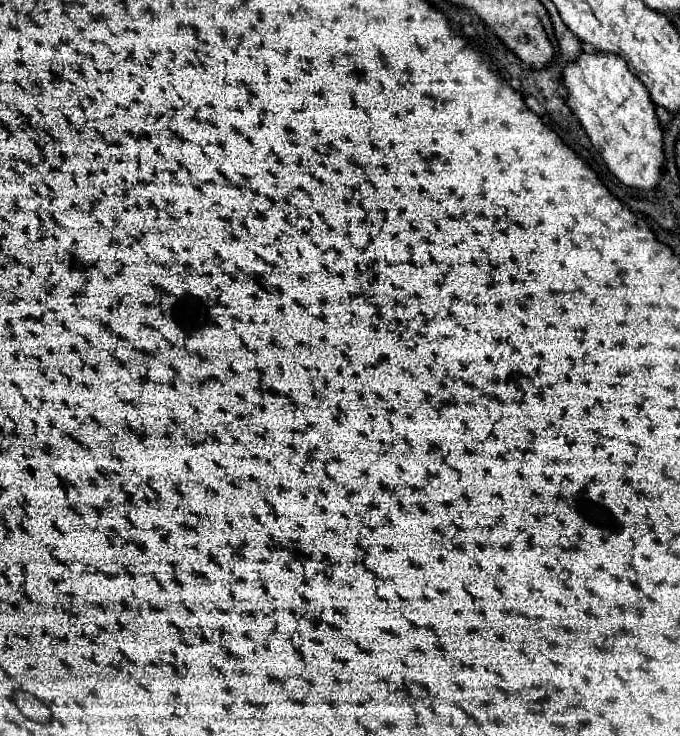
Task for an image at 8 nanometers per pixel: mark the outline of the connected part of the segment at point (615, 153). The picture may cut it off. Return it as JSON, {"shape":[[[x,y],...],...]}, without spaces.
{"shape":[[[584,52],[574,64],[564,68],[564,86],[568,88],[568,106],[584,126],[592,146],[604,158],[608,170],[626,186],[654,190],[664,170],[664,132],[646,86],[628,70],[626,62],[620,56],[606,52]]]}

